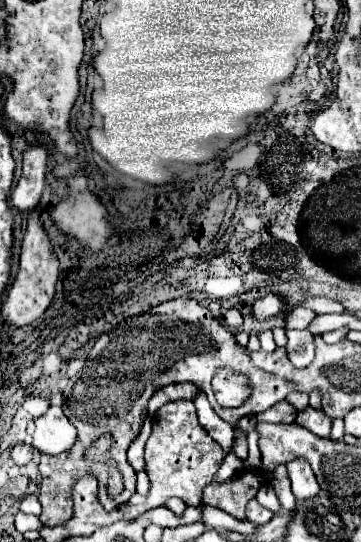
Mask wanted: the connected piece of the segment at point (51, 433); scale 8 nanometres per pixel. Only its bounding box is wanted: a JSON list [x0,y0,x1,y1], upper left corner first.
[32,406,76,456]

